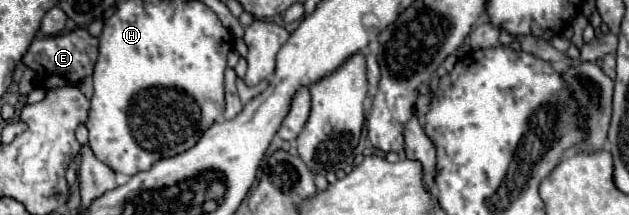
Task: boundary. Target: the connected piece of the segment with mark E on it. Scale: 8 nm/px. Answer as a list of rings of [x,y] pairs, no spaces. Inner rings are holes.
[[[76,28],[68,34],[36,38],[22,62],[34,70],[36,84],[40,84],[46,90],[52,90],[60,86],[76,86],[84,76],[90,76],[96,64],[96,56],[98,56],[98,40],[92,38],[84,28]]]

